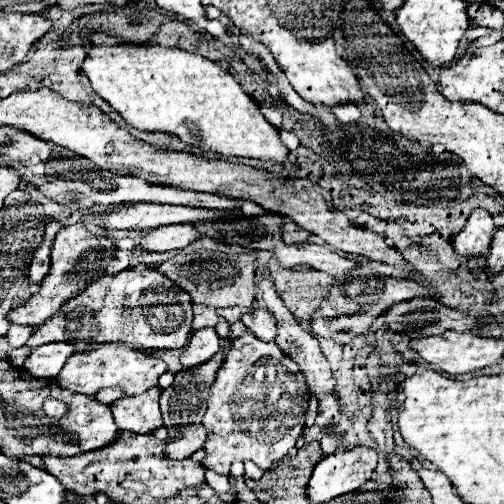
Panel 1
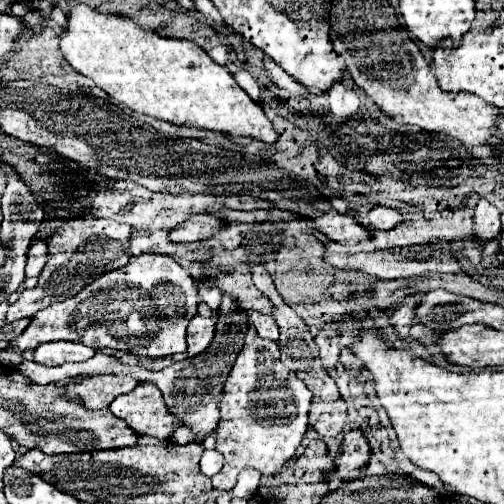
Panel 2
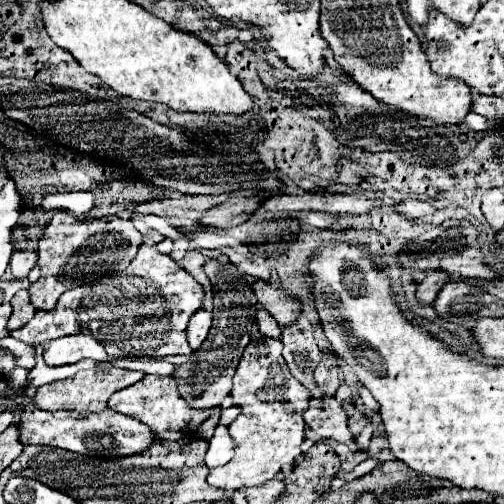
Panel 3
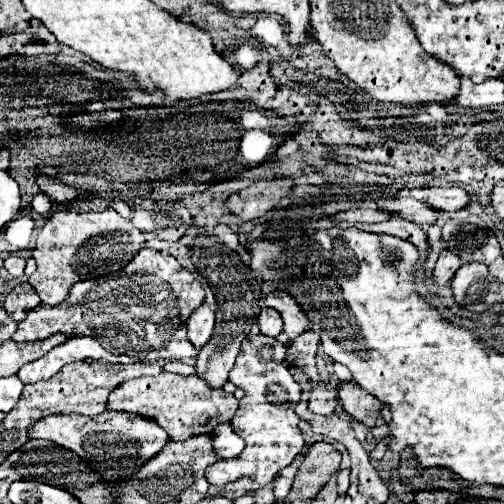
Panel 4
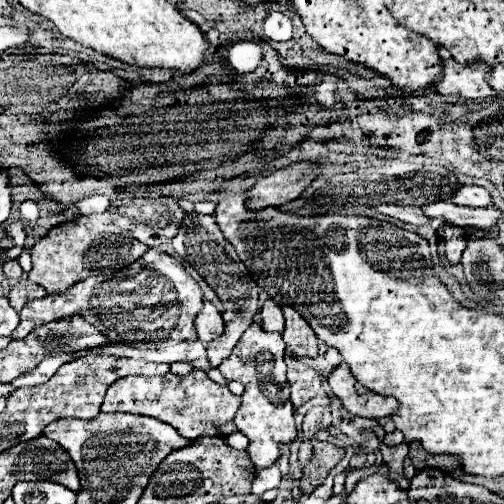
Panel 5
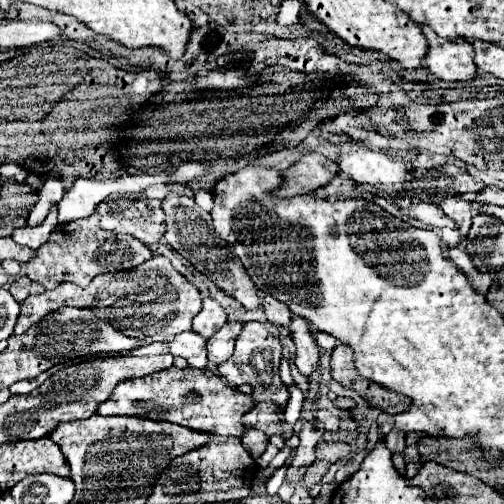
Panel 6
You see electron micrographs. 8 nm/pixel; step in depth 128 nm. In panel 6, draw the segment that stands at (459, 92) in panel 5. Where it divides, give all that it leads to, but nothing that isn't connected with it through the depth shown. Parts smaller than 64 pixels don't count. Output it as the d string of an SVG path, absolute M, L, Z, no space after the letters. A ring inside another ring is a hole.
M422 26L424 36L428 38L428 56L424 58L424 66L442 82L472 82L476 76L474 64L474 48L470 42L466 44L448 44L448 40L440 40L432 32L432 28Z

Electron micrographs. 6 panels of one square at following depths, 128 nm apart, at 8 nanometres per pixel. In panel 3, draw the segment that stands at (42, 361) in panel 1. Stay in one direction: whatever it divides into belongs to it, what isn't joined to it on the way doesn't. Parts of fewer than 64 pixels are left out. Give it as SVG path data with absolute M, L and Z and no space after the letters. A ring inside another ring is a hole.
M64 336L60 340L50 340L44 346L44 362L48 366L64 366L76 364L80 360L108 360L102 344L90 336Z

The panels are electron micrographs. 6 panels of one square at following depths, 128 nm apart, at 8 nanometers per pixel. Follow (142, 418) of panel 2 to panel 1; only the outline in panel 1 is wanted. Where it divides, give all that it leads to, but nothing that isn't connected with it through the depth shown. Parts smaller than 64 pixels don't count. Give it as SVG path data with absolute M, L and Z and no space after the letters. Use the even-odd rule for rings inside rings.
M150 388L140 396L116 400L110 406L116 426L120 430L130 430L136 434L152 434L156 428L162 426L158 398L160 398L160 390Z

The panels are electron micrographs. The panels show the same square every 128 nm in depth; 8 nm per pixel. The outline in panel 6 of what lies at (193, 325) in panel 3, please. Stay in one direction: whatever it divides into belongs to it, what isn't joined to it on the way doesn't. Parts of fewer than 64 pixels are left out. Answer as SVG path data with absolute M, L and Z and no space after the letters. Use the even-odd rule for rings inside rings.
M204 298L204 308L200 310L200 314L196 314L194 318L194 332L204 336L204 338L210 338L214 336L222 326L226 324L226 312L224 308L212 300L212 298Z

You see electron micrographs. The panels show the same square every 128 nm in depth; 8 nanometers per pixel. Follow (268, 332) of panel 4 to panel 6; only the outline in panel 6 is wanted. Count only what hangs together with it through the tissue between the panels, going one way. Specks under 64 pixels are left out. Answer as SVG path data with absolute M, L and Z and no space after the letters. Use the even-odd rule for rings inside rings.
M264 296L264 314L266 314L266 320L272 322L274 326L280 326L280 328L288 328L288 320L292 316L292 312L288 312L288 306L280 304L274 296Z

